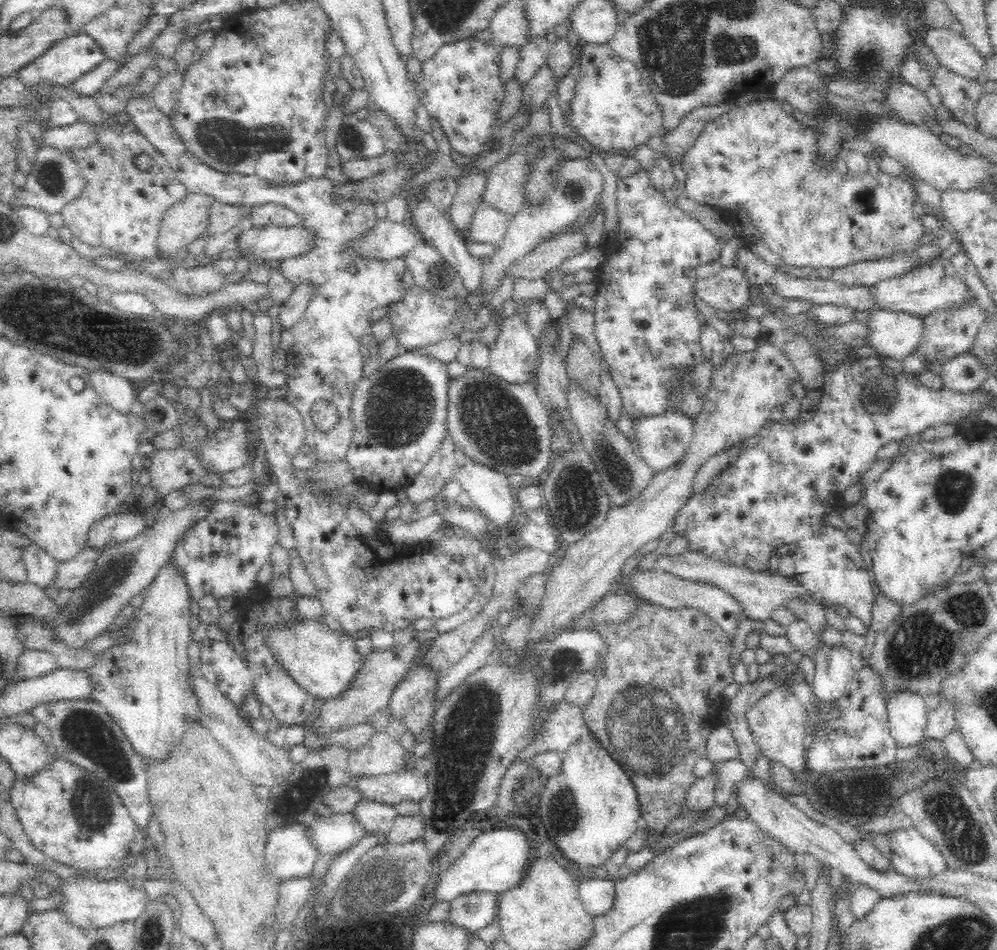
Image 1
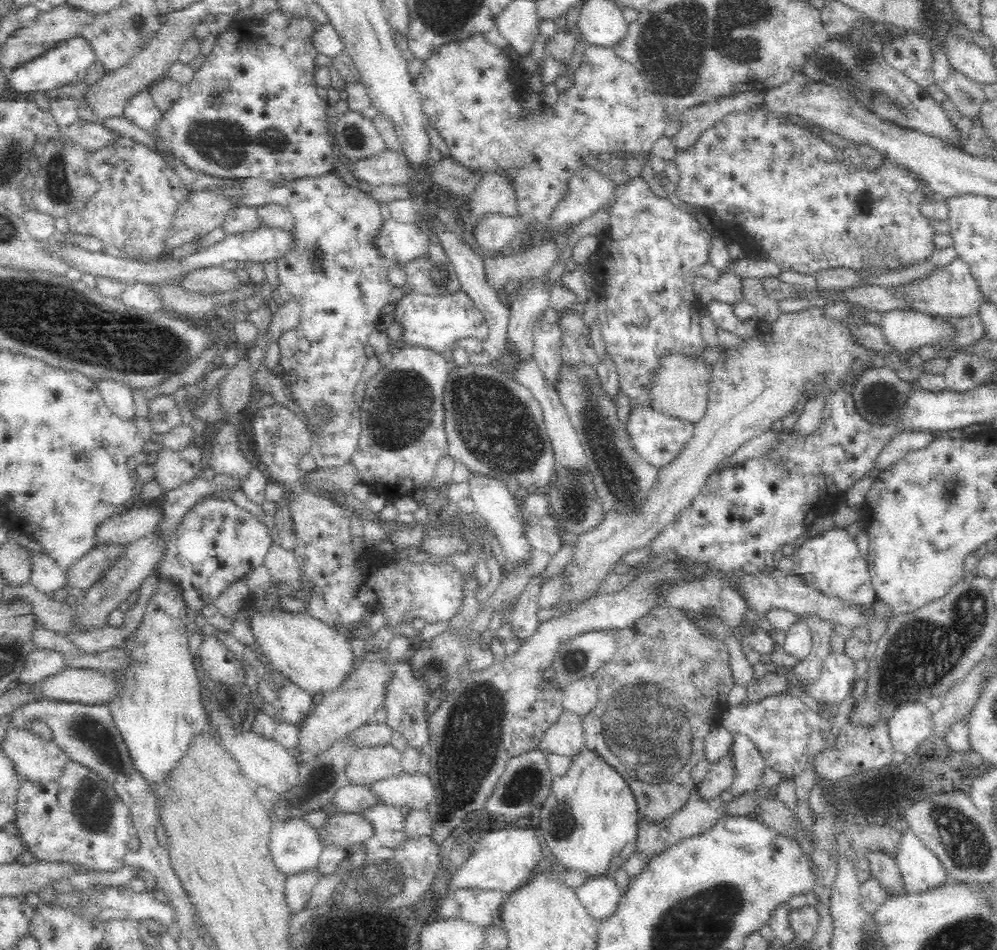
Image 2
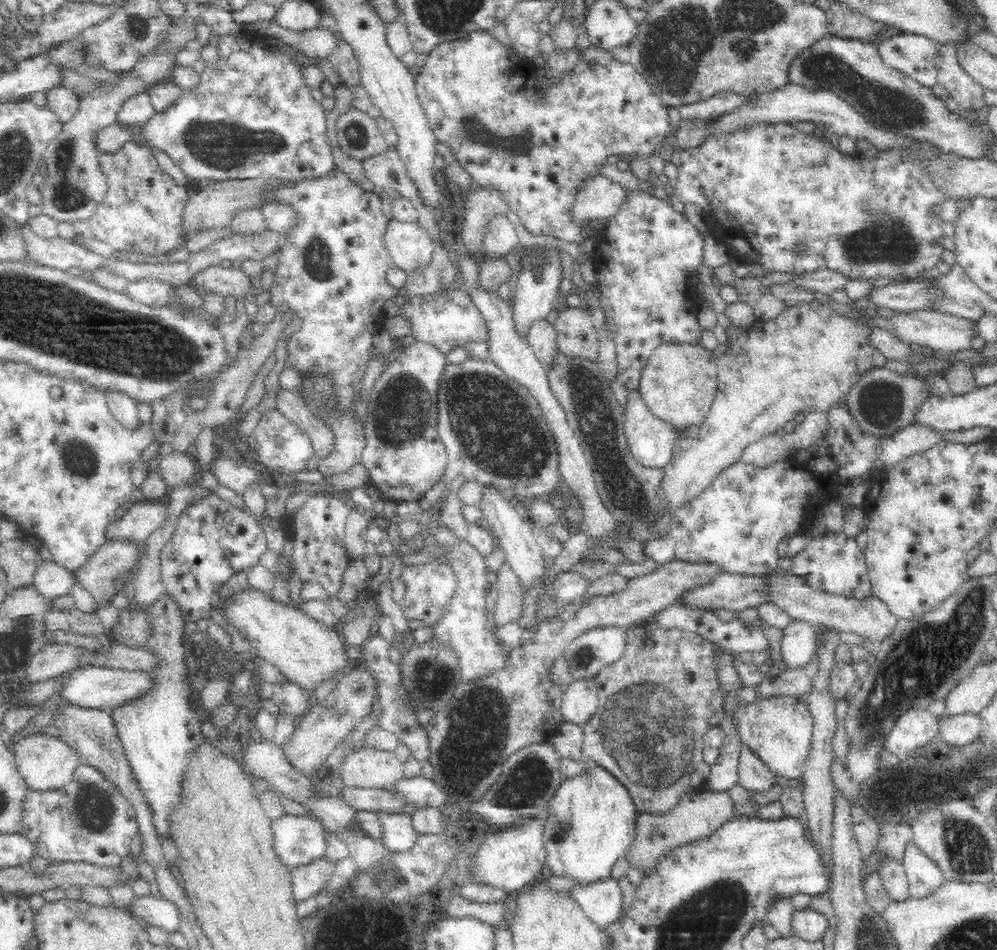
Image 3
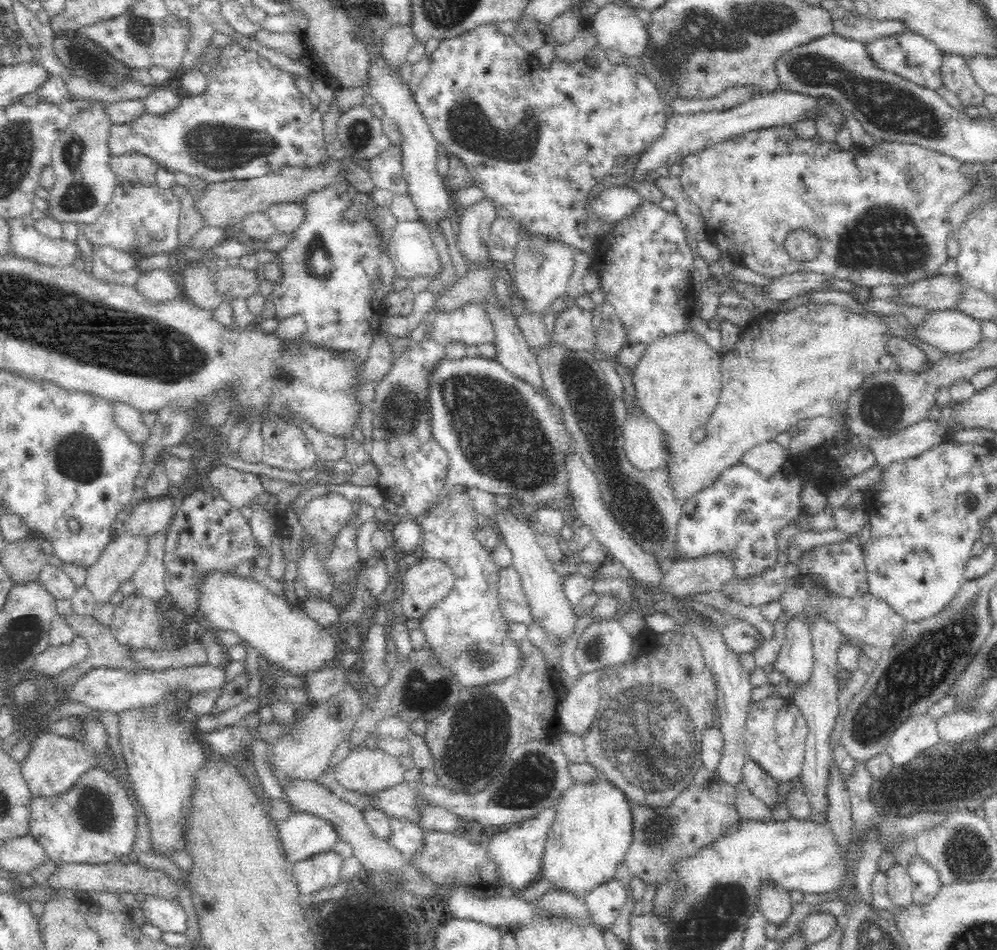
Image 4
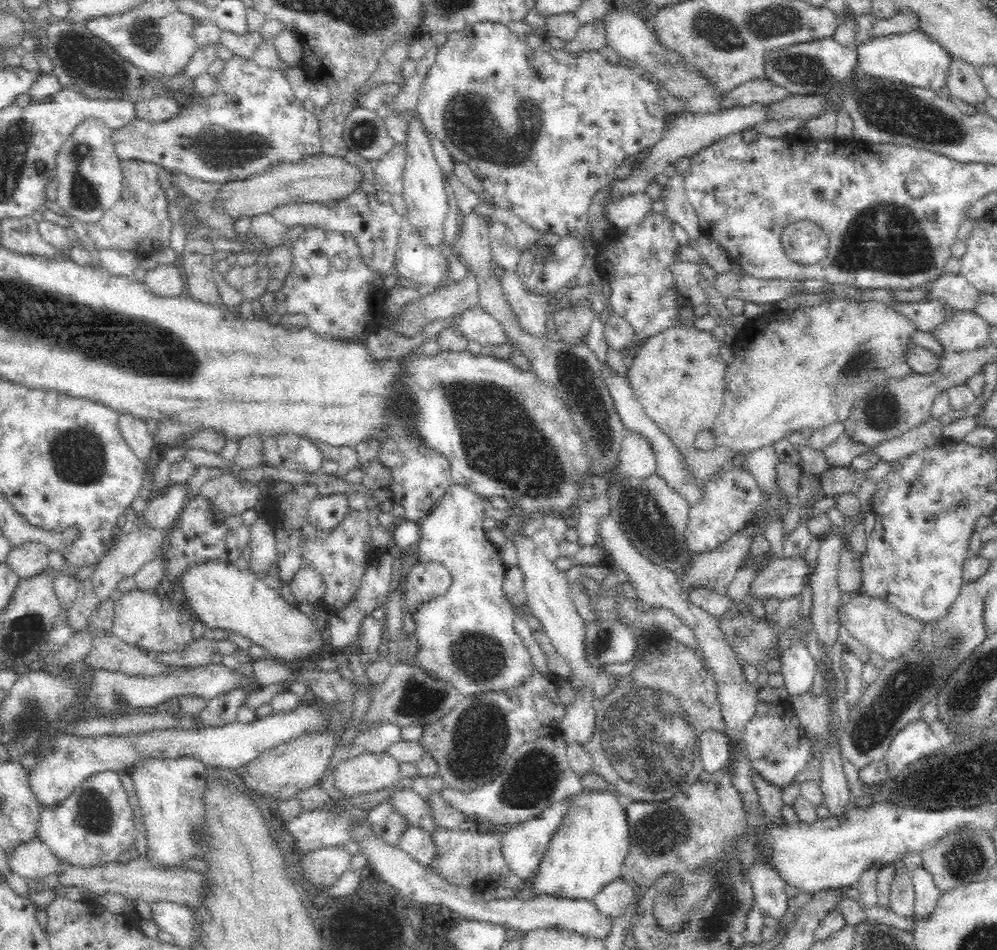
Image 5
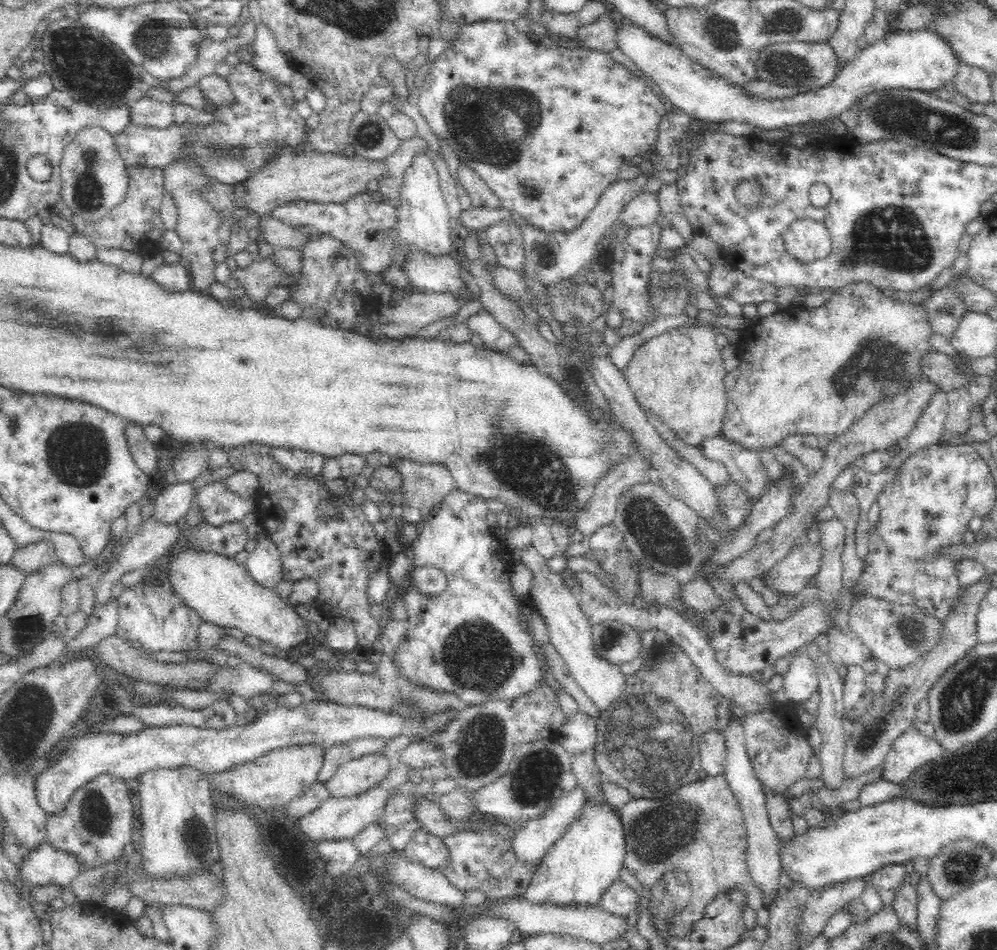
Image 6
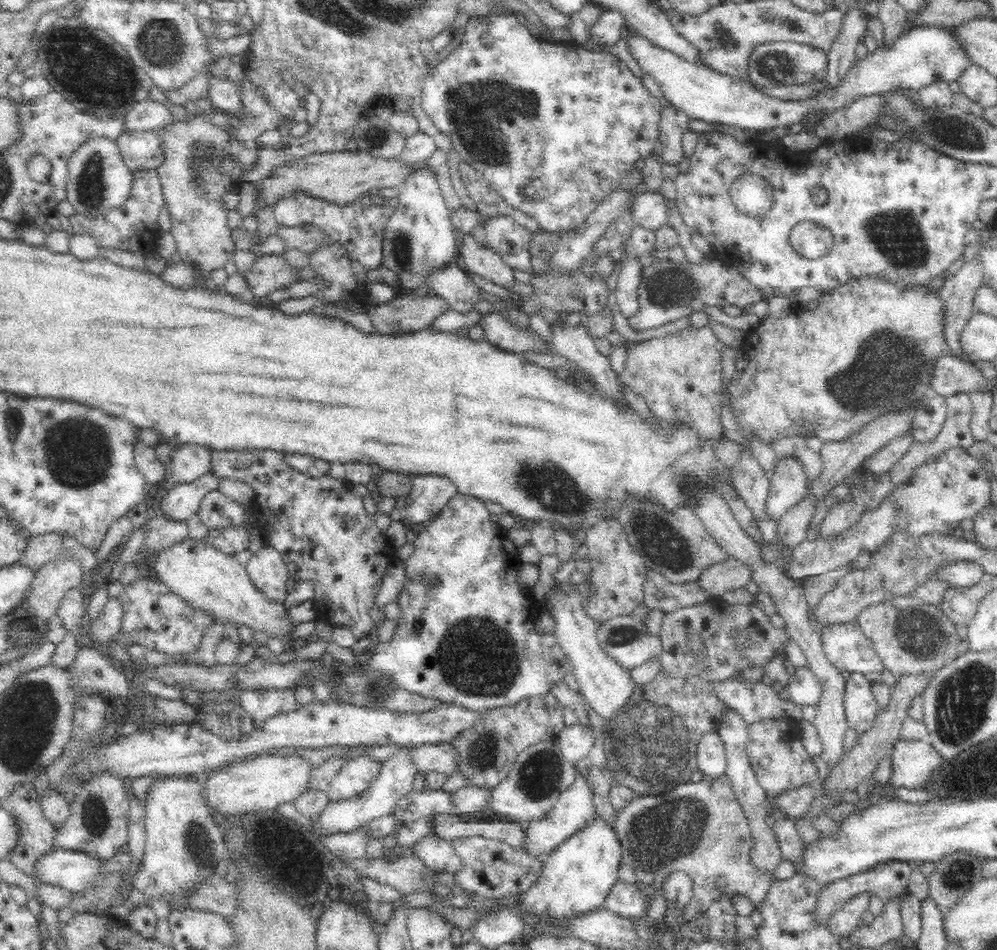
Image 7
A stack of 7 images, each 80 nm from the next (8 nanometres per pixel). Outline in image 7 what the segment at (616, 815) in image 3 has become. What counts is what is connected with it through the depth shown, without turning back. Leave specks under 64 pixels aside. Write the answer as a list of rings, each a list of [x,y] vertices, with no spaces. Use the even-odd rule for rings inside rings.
[[[595,811],[592,818],[588,818],[584,824],[580,824],[580,828],[576,829],[571,836],[542,858],[542,868],[534,884],[521,894],[521,904],[526,908],[536,912],[545,912],[545,914],[555,914],[555,916],[572,916],[572,914],[588,912],[588,910],[603,906],[610,887],[619,880],[620,863],[623,862],[622,841],[618,837],[614,822],[610,822]]]

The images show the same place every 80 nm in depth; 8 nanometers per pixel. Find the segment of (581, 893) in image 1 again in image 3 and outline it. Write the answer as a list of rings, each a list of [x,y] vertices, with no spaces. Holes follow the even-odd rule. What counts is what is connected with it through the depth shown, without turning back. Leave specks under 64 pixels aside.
[[[616,874],[596,882],[576,884],[570,893],[583,908],[586,916],[601,929],[622,910],[622,893]]]

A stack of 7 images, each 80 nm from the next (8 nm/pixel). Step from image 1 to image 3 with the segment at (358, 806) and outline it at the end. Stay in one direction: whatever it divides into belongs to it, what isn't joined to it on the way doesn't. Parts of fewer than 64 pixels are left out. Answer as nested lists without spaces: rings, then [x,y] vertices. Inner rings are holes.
[[[380,810],[372,813],[380,825],[381,836],[378,840],[387,851],[404,852],[414,844],[417,835],[410,825],[409,810]]]

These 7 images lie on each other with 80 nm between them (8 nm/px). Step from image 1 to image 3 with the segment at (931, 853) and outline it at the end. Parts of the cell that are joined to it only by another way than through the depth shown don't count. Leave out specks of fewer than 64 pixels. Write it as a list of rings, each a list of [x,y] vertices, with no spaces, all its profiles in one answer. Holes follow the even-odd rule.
[[[914,838],[904,846],[899,862],[908,881],[909,896],[924,898],[945,881],[938,863],[916,844]]]

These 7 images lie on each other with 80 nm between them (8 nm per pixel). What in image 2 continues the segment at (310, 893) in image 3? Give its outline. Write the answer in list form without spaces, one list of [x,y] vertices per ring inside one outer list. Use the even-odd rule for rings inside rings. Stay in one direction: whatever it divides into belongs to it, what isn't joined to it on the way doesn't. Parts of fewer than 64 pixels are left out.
[[[300,873],[289,876],[284,882],[284,905],[288,911],[288,918],[298,914],[306,906],[311,896],[312,888],[315,886],[319,874]]]

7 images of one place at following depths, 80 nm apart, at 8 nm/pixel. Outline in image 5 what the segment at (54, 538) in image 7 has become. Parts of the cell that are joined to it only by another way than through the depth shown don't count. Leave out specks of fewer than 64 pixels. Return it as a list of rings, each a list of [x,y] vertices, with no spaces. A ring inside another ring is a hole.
[[[29,541],[12,547],[3,564],[19,580],[34,578],[49,568],[49,551],[44,544]]]

